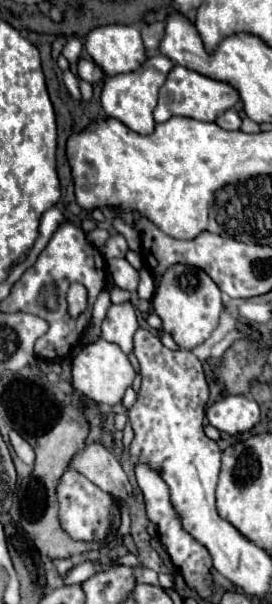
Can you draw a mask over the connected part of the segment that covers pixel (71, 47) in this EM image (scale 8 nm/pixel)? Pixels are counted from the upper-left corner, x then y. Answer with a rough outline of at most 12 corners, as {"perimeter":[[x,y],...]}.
{"perimeter":[[71,37],[62,54],[69,63],[77,63],[83,44]]}

